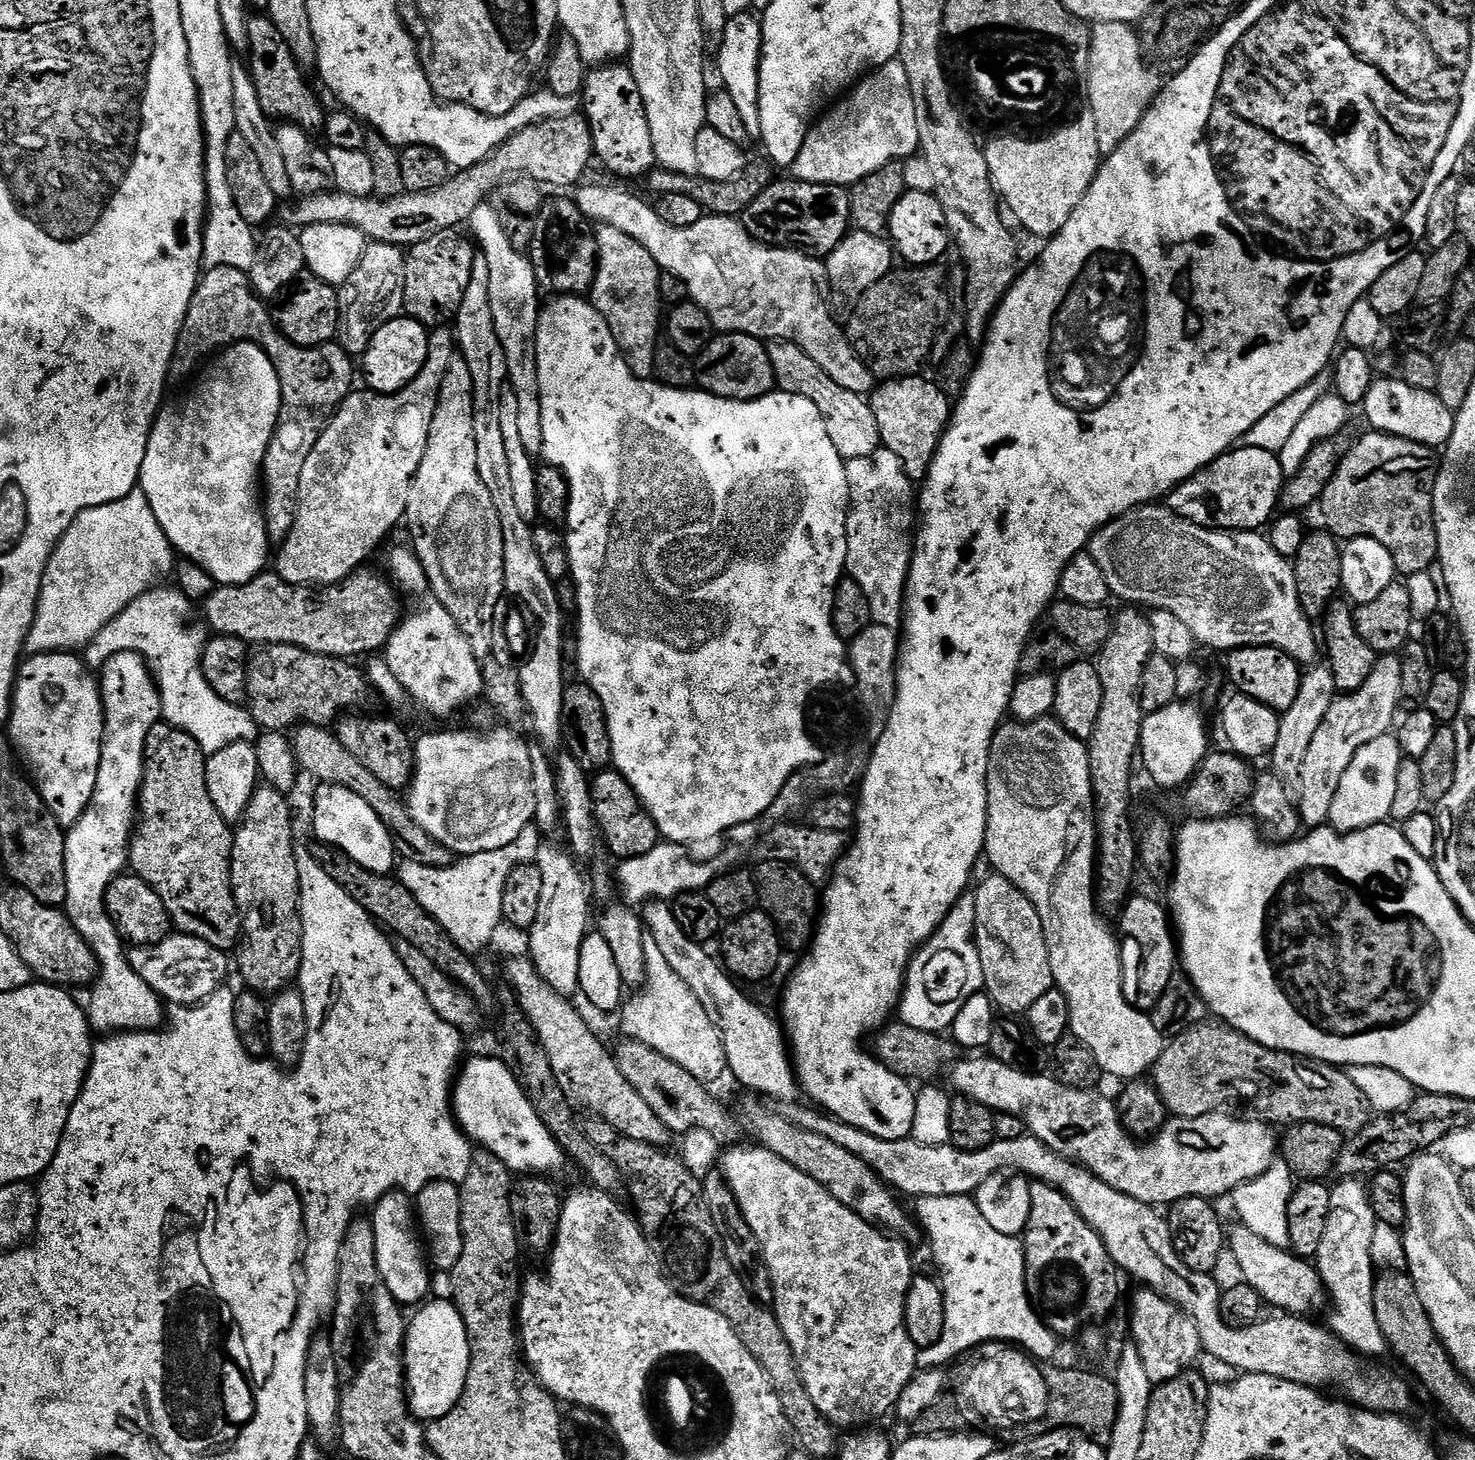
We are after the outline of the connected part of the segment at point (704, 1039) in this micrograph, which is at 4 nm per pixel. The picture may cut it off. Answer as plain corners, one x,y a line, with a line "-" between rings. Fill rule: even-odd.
649,943
646,947
646,962
648,963
648,979
642,990
635,993
632,1001
625,1003
622,1008
624,1012
624,1033
630,1040
641,1040
646,1046
658,1050
666,1058
678,1062
686,1070
696,1072
696,1044
700,1048
716,1048
718,1040
716,1027
710,1022
706,1010
691,998
685,999
684,1008
676,1004
680,995
688,992
686,982
670,970
670,962
662,958
662,950
658,946
-
668,1003
668,1004
664,1004
-
628,1004
628,1005
627,1005

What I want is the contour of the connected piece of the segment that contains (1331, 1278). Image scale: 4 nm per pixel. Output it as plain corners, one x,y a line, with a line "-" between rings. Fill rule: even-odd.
1344,1178
1339,1181
1340,1185
1335,1185
1332,1188
1332,1193
1330,1194
1330,1218
1326,1218
1326,1234
1322,1234
1322,1242
1318,1246
1316,1255
1314,1257
1314,1267
1316,1273
1320,1275
1320,1281
1324,1284
1324,1290
1327,1296
1327,1299
1330,1301
1332,1299
1332,1309
1328,1312
1328,1322
1326,1322
1326,1328
1337,1340
1342,1341
1344,1344
1348,1345
1353,1352
1359,1354
1364,1358
1376,1358
1372,1356
1380,1356
1383,1352
1387,1353
1389,1351
1388,1343
1386,1338
1382,1334
1382,1330
1378,1326
1378,1318
1374,1314
1374,1286
1376,1285
1377,1273
1374,1271
1374,1263
1371,1256
1371,1244
1374,1242
1374,1236
1376,1232
1376,1227
1378,1221
1374,1210
1372,1209
1372,1204
1368,1200
1368,1190
1365,1185
1361,1183
1359,1179
1356,1178

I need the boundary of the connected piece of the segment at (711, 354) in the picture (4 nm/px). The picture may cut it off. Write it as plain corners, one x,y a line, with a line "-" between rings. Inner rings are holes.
741,332
713,335
712,341
694,360
696,384
703,391
723,400
757,400
776,388
774,366
770,366
770,354
765,341
757,336

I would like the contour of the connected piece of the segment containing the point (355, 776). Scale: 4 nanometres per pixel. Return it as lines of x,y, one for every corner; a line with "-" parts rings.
303,723
295,729
295,732
296,736
291,737
291,742
292,749
296,751
299,767
303,771
305,768
310,775
317,776
320,784
346,786
346,790
354,790
354,794
359,794
369,803
378,814
378,818
382,818
382,822
388,827
388,832
392,835
392,844
401,861
418,862
422,866
435,868
448,868
454,863
452,851
438,843
430,834
426,834
422,826
418,826
416,817
410,814
407,803
401,797
399,800
396,797
399,795
390,786
378,782
378,778
374,778
374,774
370,774
370,770
366,770
366,766
362,766
362,762
358,762
358,758
354,758
354,754
346,750
346,746
342,746
335,731
319,724

